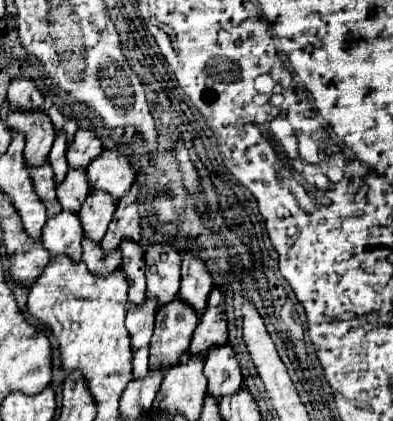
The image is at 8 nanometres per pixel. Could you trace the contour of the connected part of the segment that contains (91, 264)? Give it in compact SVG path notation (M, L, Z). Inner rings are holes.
M84 240L82 244L82 260L90 274L94 276L110 276L120 268L120 250L112 256L104 256L100 252L100 244L92 244L92 240Z

